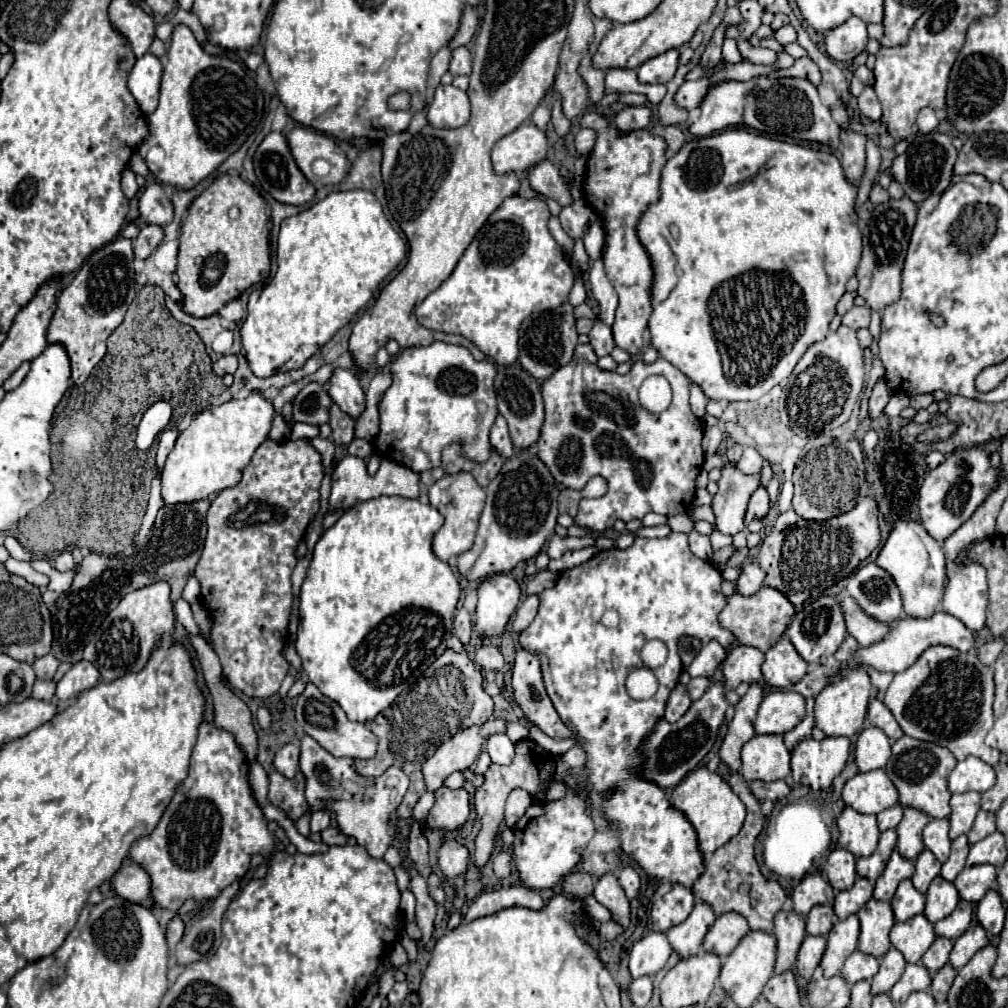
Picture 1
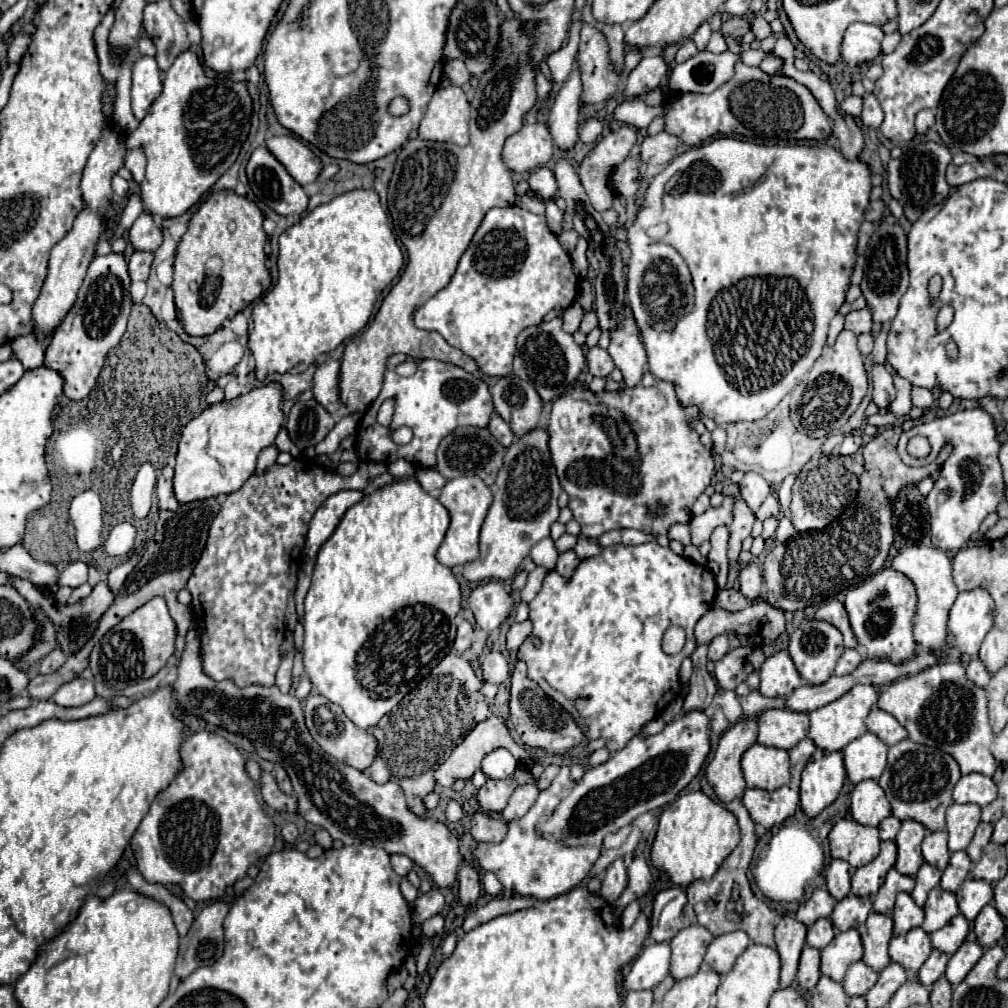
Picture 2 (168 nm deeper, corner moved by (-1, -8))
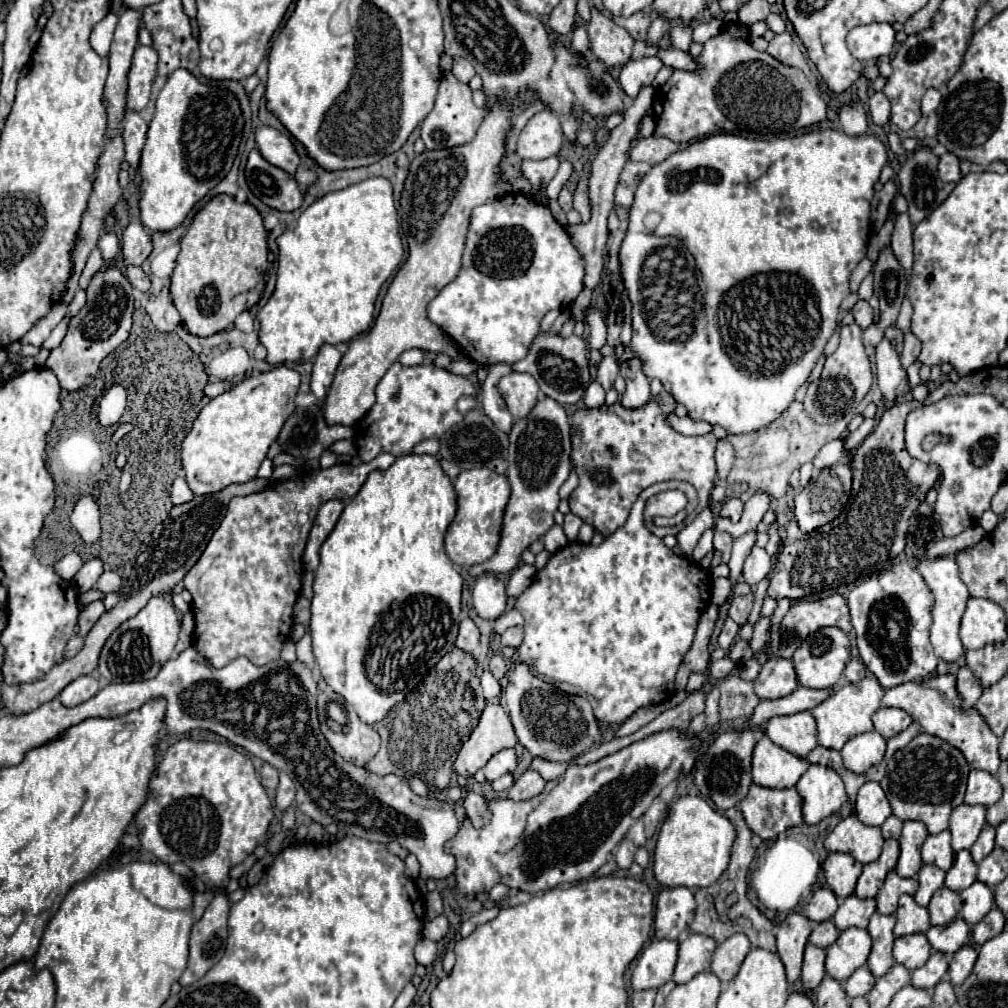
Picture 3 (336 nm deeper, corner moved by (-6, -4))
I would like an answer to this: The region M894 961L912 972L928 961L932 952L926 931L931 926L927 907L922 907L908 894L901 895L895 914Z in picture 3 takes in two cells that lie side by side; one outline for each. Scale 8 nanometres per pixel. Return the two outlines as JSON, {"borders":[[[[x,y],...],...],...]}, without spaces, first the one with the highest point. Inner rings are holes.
{"borders":[[[[908,894],[900,896],[895,917],[897,919],[893,930],[895,938],[913,933],[926,934],[931,926],[927,907],[918,905],[914,897]]],[[[913,933],[895,938],[893,944],[894,961],[904,965],[910,972],[924,965],[931,952],[930,943],[924,933]]]]}

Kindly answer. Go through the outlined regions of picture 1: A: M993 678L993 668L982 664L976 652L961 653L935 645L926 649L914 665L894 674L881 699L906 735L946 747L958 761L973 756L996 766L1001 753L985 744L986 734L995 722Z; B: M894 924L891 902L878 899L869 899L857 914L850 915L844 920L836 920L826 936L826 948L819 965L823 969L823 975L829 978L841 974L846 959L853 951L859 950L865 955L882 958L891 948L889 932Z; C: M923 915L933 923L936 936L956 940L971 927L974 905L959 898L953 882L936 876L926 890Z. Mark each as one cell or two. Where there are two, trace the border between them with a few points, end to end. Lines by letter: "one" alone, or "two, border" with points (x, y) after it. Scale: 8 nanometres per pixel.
A: one
B: two, border (857, 914), (859, 923), (857, 949)
C: two, border (959, 898), (955, 907), (946, 916), (943, 916), (933, 924)

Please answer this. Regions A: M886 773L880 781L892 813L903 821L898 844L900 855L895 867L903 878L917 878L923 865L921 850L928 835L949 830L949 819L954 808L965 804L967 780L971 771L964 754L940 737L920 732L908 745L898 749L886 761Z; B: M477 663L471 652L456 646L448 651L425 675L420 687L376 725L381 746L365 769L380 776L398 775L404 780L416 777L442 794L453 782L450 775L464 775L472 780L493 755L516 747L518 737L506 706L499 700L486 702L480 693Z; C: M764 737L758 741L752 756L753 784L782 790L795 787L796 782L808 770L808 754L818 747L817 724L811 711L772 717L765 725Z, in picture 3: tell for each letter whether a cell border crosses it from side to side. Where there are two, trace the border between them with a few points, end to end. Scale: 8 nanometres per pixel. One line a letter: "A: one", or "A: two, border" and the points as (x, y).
A: two, border (903, 822), (910, 819), (919, 820), (929, 833)
B: two, border (487, 702), (479, 715), (475, 727), (457, 752), (452, 765), (454, 774)
C: two, border (764, 734), (793, 754), (806, 759)

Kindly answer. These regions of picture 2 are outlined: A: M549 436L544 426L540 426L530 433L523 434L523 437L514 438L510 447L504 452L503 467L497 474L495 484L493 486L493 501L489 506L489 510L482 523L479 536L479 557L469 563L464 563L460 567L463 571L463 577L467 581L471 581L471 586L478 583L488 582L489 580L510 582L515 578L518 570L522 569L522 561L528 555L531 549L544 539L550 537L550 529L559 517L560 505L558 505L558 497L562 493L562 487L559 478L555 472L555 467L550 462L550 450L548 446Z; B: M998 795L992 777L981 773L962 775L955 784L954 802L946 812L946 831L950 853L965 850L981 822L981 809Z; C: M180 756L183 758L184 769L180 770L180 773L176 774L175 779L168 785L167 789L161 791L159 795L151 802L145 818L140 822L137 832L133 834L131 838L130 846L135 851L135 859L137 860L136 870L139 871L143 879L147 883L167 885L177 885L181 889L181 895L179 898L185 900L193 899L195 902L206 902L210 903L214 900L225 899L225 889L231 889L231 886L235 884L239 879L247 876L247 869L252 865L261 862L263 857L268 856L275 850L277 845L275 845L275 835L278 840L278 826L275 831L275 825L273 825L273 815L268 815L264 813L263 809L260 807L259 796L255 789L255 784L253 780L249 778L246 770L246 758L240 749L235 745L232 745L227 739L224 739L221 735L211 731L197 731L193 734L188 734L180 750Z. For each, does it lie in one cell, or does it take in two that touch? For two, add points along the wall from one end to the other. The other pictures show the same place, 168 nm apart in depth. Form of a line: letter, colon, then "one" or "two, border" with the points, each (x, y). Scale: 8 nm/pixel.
A: one
B: two, border (954, 802), (970, 802), (977, 804), (981, 808)
C: one

